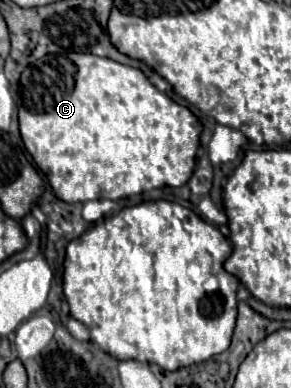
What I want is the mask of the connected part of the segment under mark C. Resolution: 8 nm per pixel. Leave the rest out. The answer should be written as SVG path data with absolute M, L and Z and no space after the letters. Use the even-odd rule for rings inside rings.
M61 53L61 55L45 55L43 59L35 61L33 65L29 65L23 73L21 73L21 81L19 81L19 93L21 93L21 107L19 107L19 129L21 129L21 137L25 143L25 149L31 153L35 165L39 167L39 171L47 177L47 181L51 183L55 195L67 203L85 203L91 199L121 199L121 197L131 197L149 189L157 189L157 187L181 187L189 181L193 165L195 165L195 153L199 147L199 135L201 135L201 123L199 119L183 105L175 103L169 95L161 93L155 85L151 85L151 81L143 75L141 69L129 67L129 65L121 65L113 59L105 59L105 57L97 57L91 53Z

